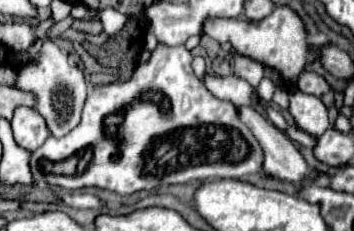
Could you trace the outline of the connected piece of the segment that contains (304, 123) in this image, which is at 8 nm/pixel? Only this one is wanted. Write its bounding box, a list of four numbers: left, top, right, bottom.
[289,89,329,137]

